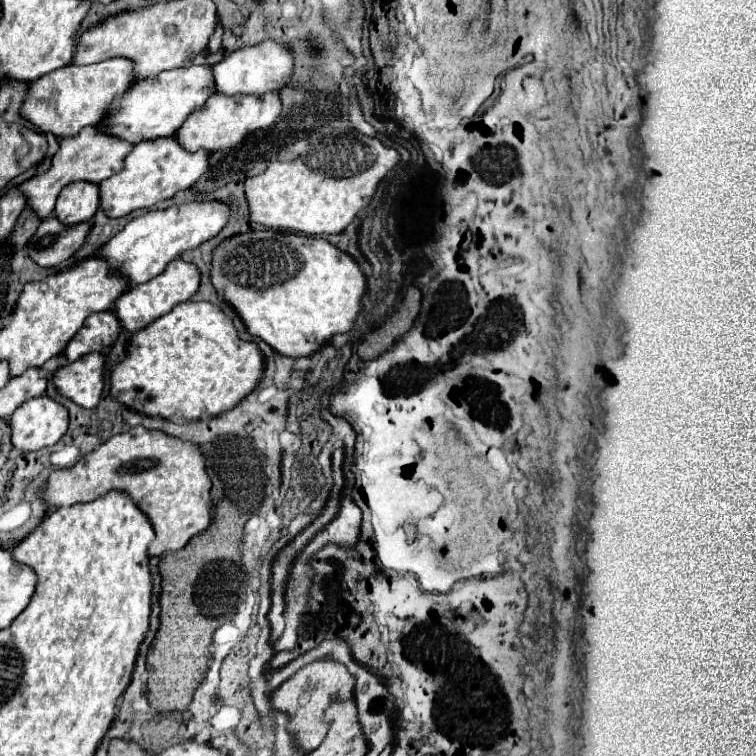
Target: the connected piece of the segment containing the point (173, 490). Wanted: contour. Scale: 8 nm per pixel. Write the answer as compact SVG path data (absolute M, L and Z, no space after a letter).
M142 426L112 436L100 448L80 458L72 468L54 470L42 498L48 502L48 510L54 510L90 502L112 488L126 490L150 518L156 532L156 540L148 550L150 556L182 550L196 534L208 530L212 522L212 482L200 446Z

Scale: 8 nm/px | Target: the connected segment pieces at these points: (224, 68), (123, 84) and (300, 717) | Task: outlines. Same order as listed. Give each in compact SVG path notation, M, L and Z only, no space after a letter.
M264 40L256 46L244 46L230 56L224 56L222 62L214 64L214 80L216 80L216 92L220 94L252 94L262 96L268 92L280 92L292 78L294 72L294 54L290 48L274 42Z
M108 58L104 62L88 66L68 64L32 82L20 112L42 132L52 132L58 138L68 138L76 136L78 130L82 130L84 126L100 124L112 102L126 94L128 88L134 84L136 84L134 62L126 58Z
M322 658L322 660L316 660L316 662L300 668L280 688L276 688L276 692L272 694L272 706L276 710L290 714L288 728L298 734L300 746L308 754L308 752L316 750L316 746L320 746L320 742L324 740L324 734L328 732L328 722L324 718L326 708L334 700L352 698L354 686L356 686L356 678L352 678L352 674L348 674L344 664L336 662L334 658Z

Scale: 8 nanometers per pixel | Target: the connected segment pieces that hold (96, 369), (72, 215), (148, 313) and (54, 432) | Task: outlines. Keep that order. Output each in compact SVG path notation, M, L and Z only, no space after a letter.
M92 352L70 362L54 374L54 384L78 406L98 406L104 392L104 356L100 352Z
M92 182L68 184L56 202L56 218L64 224L90 222L100 206L100 186Z
M174 260L168 264L168 268L162 274L152 278L152 282L144 282L144 286L132 286L130 290L126 290L116 300L116 316L120 318L122 326L128 332L138 332L148 324L152 324L156 318L164 316L168 310L172 310L172 306L176 306L178 302L190 300L200 288L200 278L202 274L194 264L184 260Z
M36 396L16 408L10 418L12 444L18 450L54 446L68 430L68 410L50 396Z

